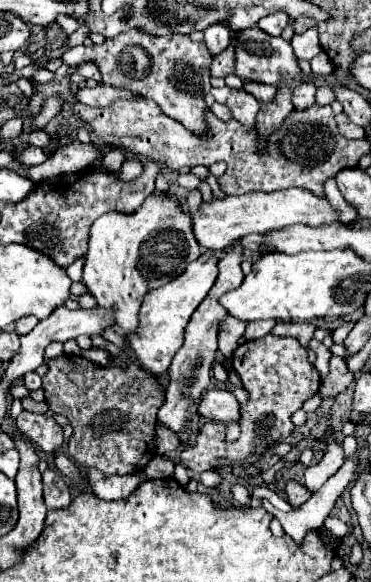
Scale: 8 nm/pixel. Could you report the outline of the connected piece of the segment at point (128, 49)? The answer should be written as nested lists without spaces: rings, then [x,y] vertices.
[[[135,29],[121,33],[113,39],[105,39],[105,43],[101,45],[77,45],[73,49],[67,49],[59,57],[69,67],[77,67],[79,63],[97,65],[105,85],[117,85],[139,93],[141,97],[155,101],[163,109],[163,113],[177,119],[185,127],[187,123],[193,123],[193,133],[205,133],[203,111],[207,109],[207,105],[203,101],[203,95],[211,91],[209,65],[213,57],[209,57],[209,51],[205,49],[203,41],[197,43],[191,41],[189,35],[179,33],[153,37]]]

